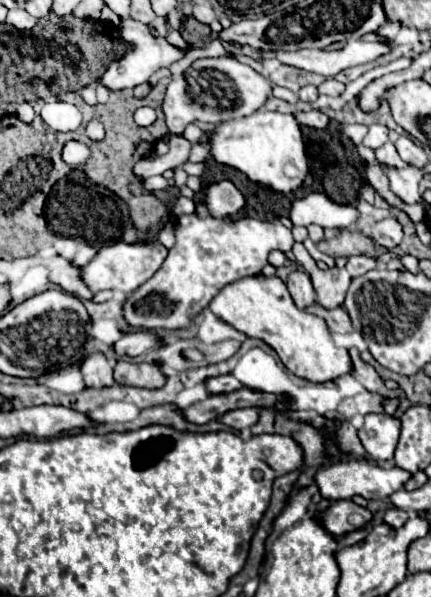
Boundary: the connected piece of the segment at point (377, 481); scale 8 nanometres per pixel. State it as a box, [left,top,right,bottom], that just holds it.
[315,461,411,501]

